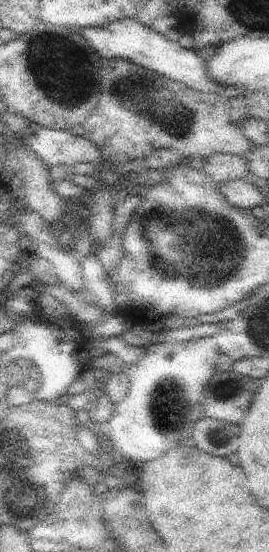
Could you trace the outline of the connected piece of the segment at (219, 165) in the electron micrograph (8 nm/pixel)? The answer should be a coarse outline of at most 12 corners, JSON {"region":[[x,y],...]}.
{"region":[[216,153],[202,169],[215,183],[245,179],[250,160]]}

